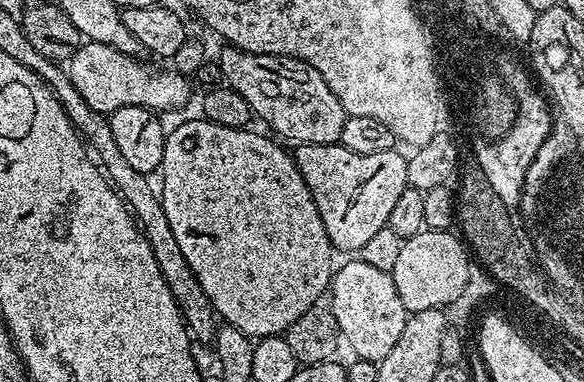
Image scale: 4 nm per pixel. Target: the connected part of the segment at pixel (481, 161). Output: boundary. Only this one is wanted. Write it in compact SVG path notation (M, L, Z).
M521 77L514 84L516 117L505 136L492 140L479 137L479 140L475 143L476 166L483 171L483 175L490 180L494 192L506 204L516 226L523 224L519 201L527 169L529 169L535 157L542 154L542 151L546 148L546 139L550 135L553 125L553 116L546 96L539 89L537 91L533 87L534 82L531 79L530 81Z

